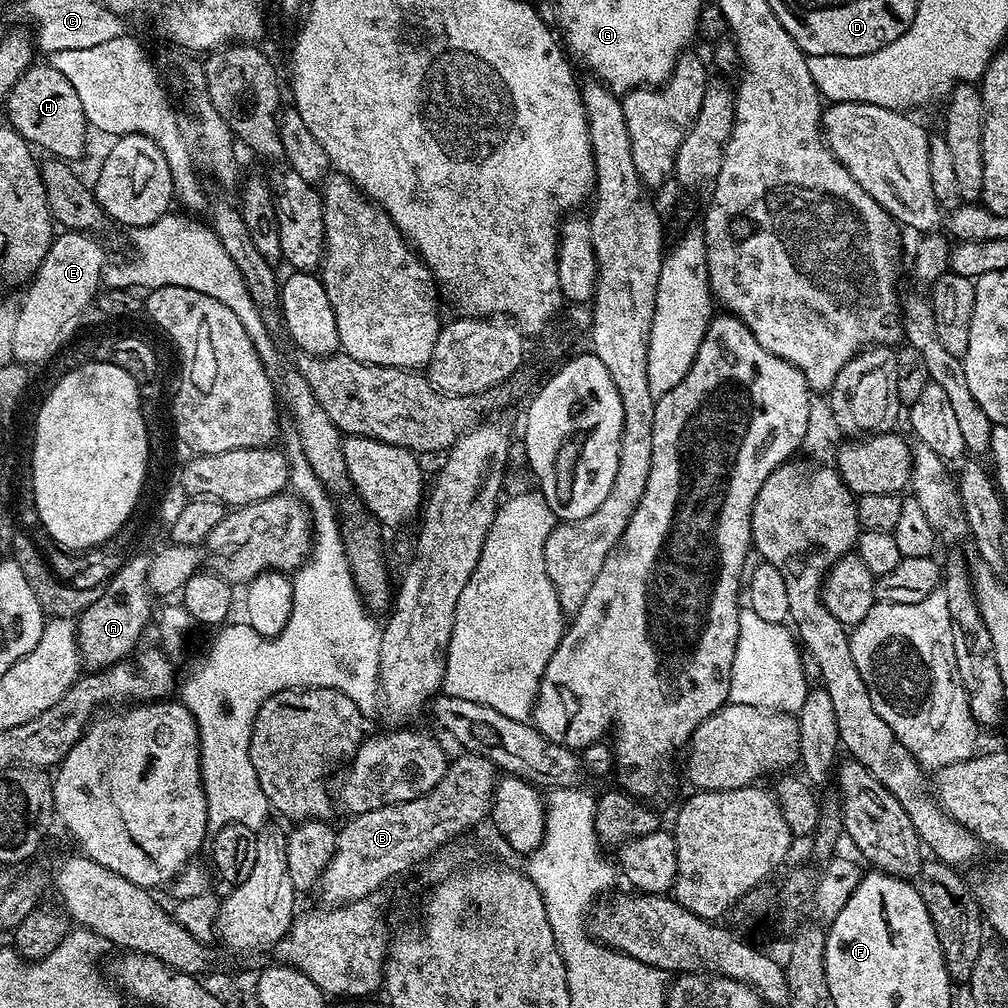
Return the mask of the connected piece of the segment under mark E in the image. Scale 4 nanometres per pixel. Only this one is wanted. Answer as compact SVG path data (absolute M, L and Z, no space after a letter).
M61 231L55 237L46 254L42 258L42 266L38 266L35 276L28 281L24 301L19 301L14 322L14 354L13 361L25 366L40 364L48 360L76 332L76 316L84 312L84 307L96 296L96 291L102 288L102 277L106 271L104 248L95 235L87 232Z

